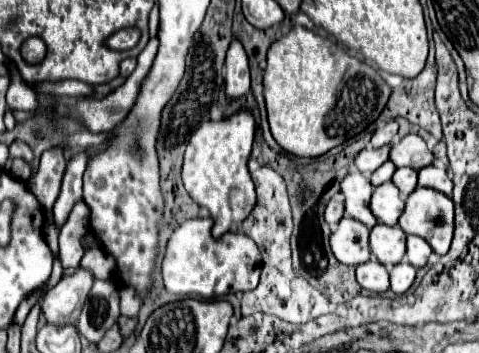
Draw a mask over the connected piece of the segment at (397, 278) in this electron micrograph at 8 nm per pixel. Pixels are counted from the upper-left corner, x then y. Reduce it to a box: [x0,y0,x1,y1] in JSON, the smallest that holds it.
[389,261,417,295]

